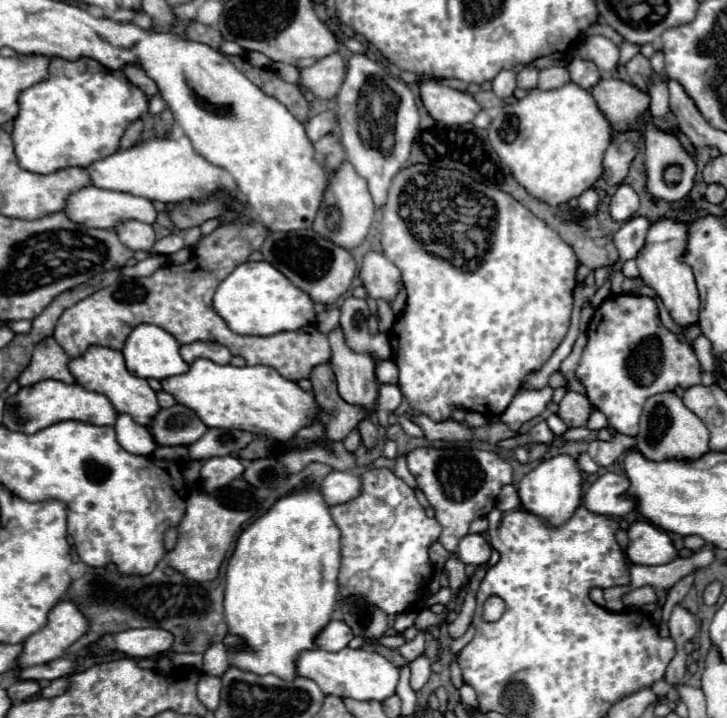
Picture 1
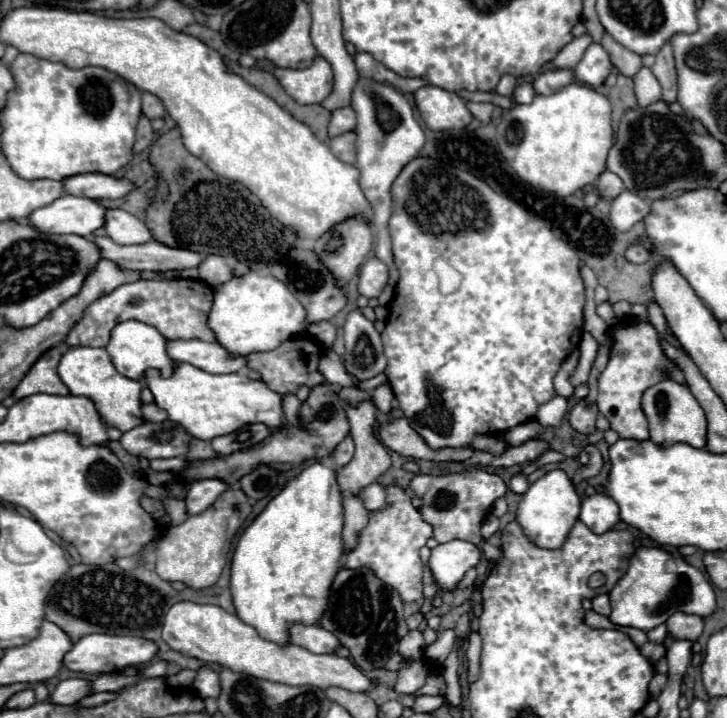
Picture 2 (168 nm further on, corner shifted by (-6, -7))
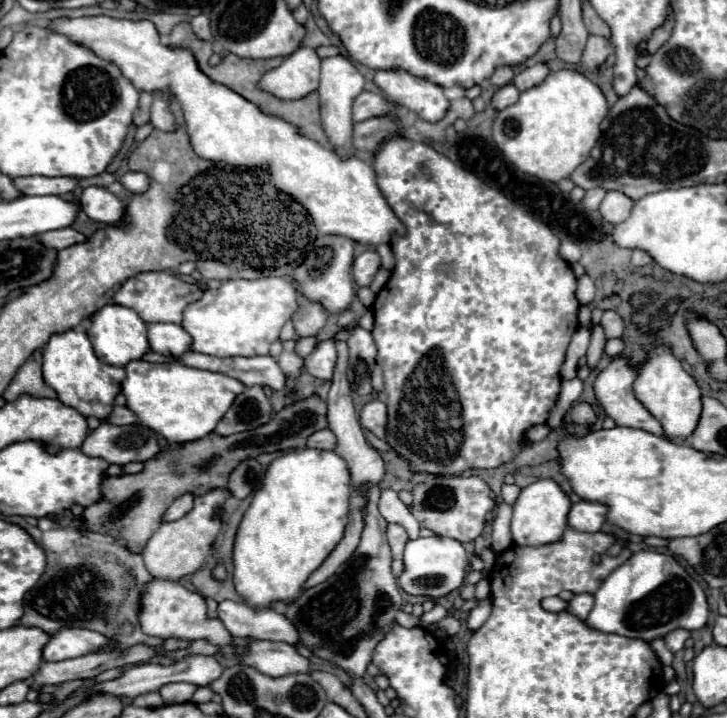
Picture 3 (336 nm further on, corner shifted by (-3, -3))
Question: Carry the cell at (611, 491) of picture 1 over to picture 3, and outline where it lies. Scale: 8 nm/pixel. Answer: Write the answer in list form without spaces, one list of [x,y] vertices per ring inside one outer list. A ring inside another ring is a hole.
[[[579,501],[571,507],[569,515],[567,515],[567,523],[569,527],[577,529],[577,531],[589,531],[595,533],[601,529],[603,521],[607,515],[607,507],[601,503],[589,503],[589,501]]]

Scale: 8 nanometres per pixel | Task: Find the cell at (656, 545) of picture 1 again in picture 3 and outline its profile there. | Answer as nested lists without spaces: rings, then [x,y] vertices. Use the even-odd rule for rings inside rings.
[[[653,549],[631,555],[597,589],[595,605],[585,619],[587,627],[629,639],[653,641],[675,629],[697,631],[707,623],[707,597],[699,583],[669,555]]]

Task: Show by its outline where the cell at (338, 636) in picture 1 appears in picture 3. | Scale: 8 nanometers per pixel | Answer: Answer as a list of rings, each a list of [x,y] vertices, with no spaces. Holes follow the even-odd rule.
[[[221,601],[217,607],[217,617],[231,635],[285,641],[289,645],[299,643],[293,623],[273,609],[253,609],[247,603]]]

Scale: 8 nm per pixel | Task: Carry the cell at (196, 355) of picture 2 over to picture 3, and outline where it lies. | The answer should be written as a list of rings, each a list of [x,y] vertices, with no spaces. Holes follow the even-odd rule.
[[[149,323],[147,325],[149,347],[161,355],[183,355],[189,351],[189,333],[181,325],[173,323]]]

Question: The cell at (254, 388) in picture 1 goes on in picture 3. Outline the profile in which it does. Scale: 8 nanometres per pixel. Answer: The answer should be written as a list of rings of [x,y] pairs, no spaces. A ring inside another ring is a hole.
[[[137,359],[125,365],[125,373],[121,381],[121,393],[127,399],[125,407],[135,413],[139,425],[159,433],[169,443],[187,443],[209,435],[233,399],[245,389],[237,379],[181,363],[147,363]]]

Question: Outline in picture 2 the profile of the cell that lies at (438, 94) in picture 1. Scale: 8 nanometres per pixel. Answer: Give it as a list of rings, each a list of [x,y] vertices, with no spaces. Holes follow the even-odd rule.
[[[424,85],[414,93],[414,99],[424,123],[434,131],[464,129],[474,119],[466,101],[440,87]]]

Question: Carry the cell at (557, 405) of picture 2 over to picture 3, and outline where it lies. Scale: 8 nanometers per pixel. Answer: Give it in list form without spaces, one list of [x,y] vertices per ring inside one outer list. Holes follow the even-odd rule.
[[[579,377],[569,379],[569,381],[563,381],[559,399],[557,399],[557,403],[555,403],[553,411],[551,411],[549,421],[547,421],[547,425],[549,425],[551,429],[561,429],[561,417],[563,417],[563,415],[567,413],[567,409],[579,399],[581,391],[583,391],[583,381],[581,381]]]

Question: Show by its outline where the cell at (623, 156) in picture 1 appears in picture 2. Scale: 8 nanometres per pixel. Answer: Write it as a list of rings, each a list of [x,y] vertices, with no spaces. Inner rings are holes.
[[[606,171],[604,173],[604,179],[600,175],[600,179],[598,179],[596,185],[598,185],[600,197],[616,197],[616,195],[620,195],[620,191],[624,191],[622,179],[618,175],[614,175],[612,171]]]

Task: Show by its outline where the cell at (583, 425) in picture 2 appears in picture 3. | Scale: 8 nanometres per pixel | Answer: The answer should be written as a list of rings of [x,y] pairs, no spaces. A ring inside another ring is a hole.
[[[575,403],[569,409],[569,417],[573,423],[579,423],[579,425],[593,425],[595,423],[595,413],[589,403]]]

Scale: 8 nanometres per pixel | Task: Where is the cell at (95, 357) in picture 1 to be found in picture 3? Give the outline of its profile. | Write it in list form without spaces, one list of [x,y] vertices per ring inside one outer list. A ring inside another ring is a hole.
[[[69,329],[65,333],[55,333],[47,341],[43,349],[43,379],[45,383],[55,389],[57,399],[79,411],[81,415],[105,419],[109,411],[113,409],[113,399],[119,393],[117,391],[117,379],[125,375],[123,367],[113,367],[97,359],[89,337],[85,335],[83,329]]]

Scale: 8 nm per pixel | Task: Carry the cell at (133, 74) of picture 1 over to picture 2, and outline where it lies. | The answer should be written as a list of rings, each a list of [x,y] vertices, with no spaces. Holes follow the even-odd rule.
[[[142,93],[142,113],[148,117],[148,119],[156,119],[156,117],[164,117],[164,105],[162,101],[152,95],[152,93]]]

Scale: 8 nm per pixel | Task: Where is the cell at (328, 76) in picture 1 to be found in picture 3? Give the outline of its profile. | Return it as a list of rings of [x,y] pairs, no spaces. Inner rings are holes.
[[[299,47],[285,61],[259,79],[259,89],[279,99],[301,99],[319,87],[321,59],[315,49]]]

